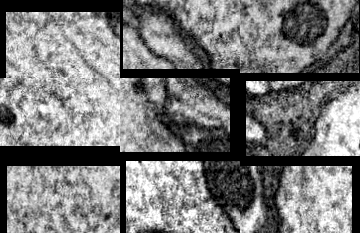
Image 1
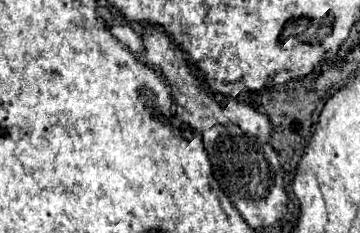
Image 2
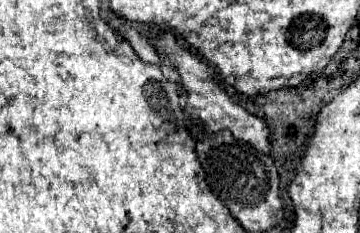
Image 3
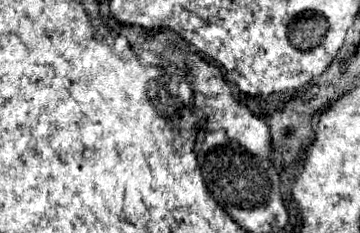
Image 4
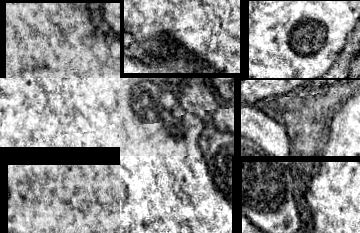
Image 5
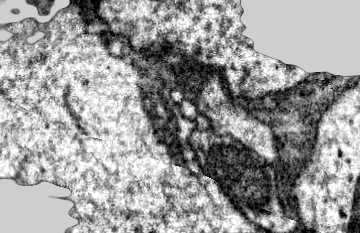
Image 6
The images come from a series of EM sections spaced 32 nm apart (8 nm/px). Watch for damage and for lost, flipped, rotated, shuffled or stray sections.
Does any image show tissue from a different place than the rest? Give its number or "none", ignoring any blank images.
none

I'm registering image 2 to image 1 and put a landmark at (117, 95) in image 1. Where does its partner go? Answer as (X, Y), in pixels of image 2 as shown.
(112, 109)

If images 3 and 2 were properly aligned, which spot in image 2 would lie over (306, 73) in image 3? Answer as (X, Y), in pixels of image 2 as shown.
(313, 66)

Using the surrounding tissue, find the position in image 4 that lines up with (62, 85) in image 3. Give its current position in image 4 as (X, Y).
(58, 87)

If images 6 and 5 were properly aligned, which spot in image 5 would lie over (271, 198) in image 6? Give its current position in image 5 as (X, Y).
(289, 204)

